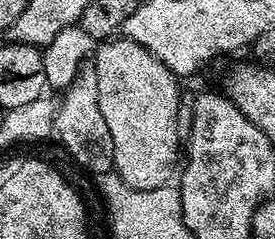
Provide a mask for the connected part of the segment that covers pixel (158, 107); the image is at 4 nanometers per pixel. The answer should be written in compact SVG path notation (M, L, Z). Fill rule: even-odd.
M125 37L102 41L96 47L99 102L111 133L114 171L132 189L164 188L174 179L181 158L177 132L181 86L164 59L144 43Z

